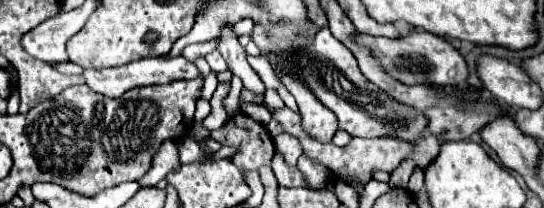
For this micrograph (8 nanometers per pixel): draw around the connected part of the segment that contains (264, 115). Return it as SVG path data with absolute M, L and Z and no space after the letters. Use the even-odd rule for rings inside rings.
M246 103L243 105L242 109L245 114L263 124L264 126L267 126L267 124L272 119L270 112L262 104L256 105L253 103Z

